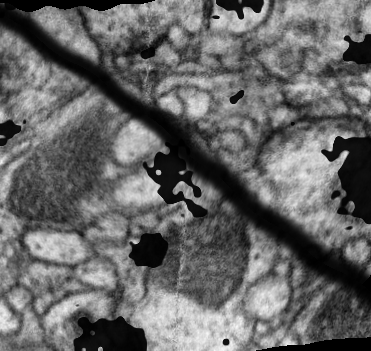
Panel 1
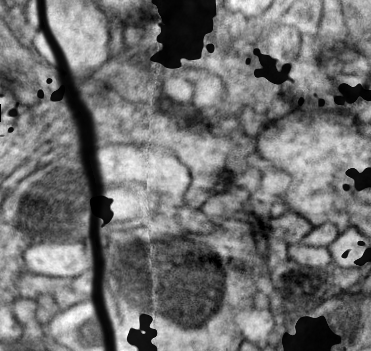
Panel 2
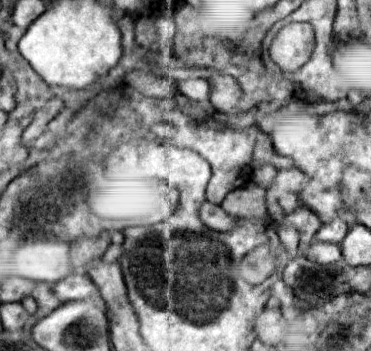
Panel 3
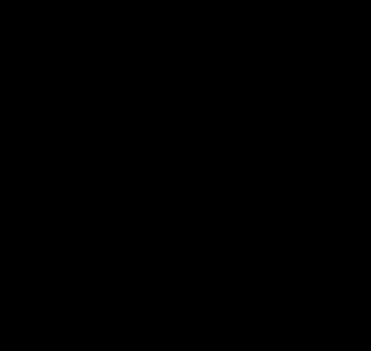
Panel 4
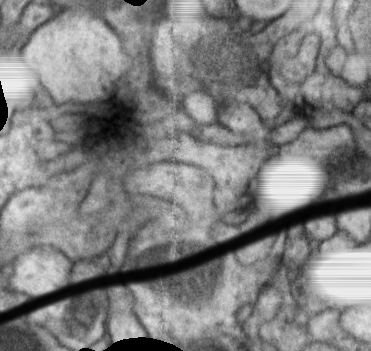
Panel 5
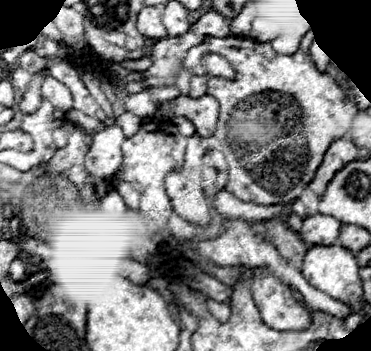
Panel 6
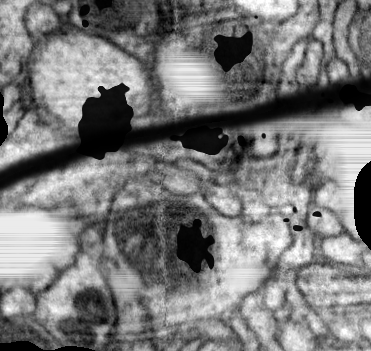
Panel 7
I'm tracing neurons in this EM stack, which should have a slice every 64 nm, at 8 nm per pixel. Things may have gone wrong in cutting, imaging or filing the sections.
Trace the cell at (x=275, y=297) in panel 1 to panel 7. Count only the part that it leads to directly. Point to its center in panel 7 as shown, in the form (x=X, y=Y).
(x=298, y=342)

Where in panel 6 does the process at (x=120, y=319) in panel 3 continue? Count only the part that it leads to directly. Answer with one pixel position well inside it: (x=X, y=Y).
(x=367, y=132)

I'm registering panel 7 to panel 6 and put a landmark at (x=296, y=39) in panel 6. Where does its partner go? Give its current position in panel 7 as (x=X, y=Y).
(x=245, y=317)

